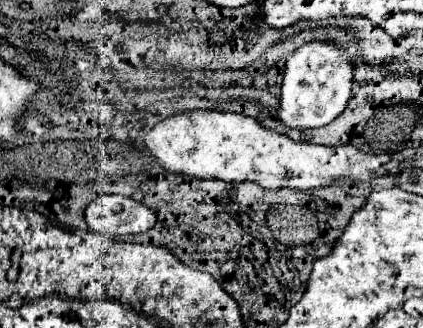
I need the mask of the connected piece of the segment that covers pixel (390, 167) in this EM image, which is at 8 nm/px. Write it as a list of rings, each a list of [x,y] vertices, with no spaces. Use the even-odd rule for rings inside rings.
[[[186,110],[160,120],[146,134],[146,148],[172,174],[186,174],[192,178],[220,178],[220,180],[250,180],[268,190],[294,188],[312,190],[330,184],[334,178],[372,180],[380,174],[405,169],[405,149],[399,153],[398,166],[388,154],[370,154],[358,150],[354,144],[320,146],[312,142],[296,142],[286,134],[264,128],[256,118],[236,112],[220,110]]]

